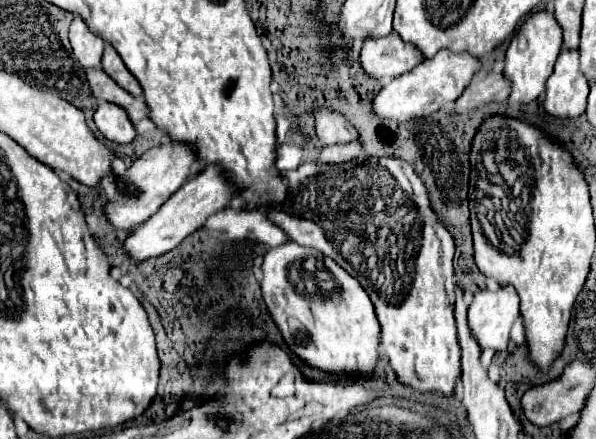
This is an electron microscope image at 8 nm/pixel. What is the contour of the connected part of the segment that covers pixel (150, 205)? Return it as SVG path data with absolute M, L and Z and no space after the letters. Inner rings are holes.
M168 141L164 145L156 145L152 149L148 149L138 161L134 161L134 165L124 173L122 179L128 179L128 183L132 183L134 187L140 189L140 195L130 197L118 191L118 197L122 201L110 199L110 203L106 205L106 217L108 221L116 227L116 229L134 229L140 223L144 223L148 217L152 217L162 203L168 201L168 197L172 193L176 193L184 181L188 181L194 165L196 165L196 151L192 145L188 143L176 143L176 141Z

